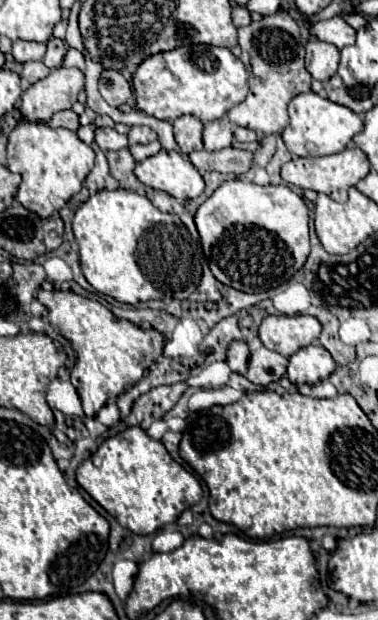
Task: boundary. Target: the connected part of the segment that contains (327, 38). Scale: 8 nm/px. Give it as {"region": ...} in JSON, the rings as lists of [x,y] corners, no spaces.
{"region":[[[334,16],[330,20],[320,20],[320,22],[312,22],[312,34],[328,44],[334,44],[336,48],[344,48],[354,44],[356,40],[356,30],[342,18],[342,16]]]}

